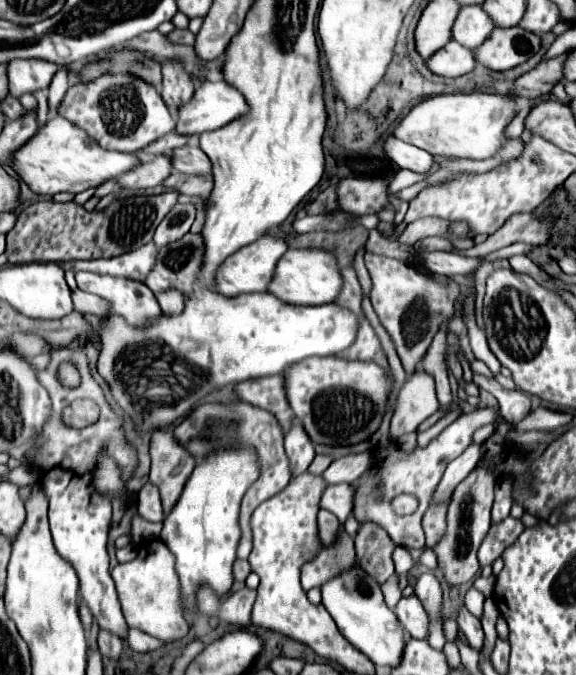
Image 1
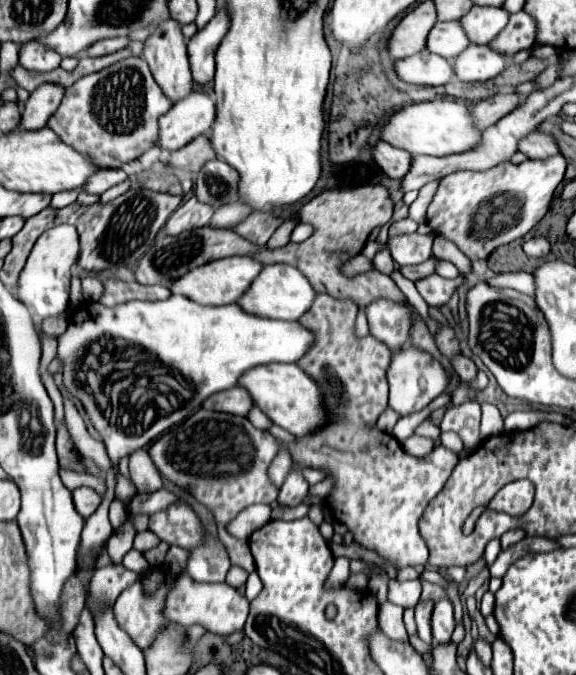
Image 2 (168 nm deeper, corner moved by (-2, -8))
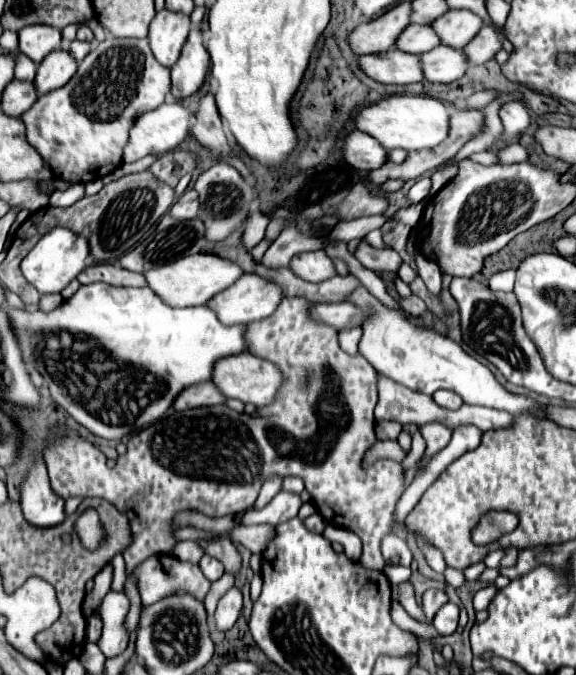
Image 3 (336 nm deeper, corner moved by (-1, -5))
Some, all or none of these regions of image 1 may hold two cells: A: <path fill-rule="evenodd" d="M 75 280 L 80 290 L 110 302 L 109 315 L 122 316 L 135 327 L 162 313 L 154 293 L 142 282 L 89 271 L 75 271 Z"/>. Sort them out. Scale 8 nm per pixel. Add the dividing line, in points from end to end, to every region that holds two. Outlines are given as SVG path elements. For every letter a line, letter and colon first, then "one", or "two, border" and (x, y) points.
A: one

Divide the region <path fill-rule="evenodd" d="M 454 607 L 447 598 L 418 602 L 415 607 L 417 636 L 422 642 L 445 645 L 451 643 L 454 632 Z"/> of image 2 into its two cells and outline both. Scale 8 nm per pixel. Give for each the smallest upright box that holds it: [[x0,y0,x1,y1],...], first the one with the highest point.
[[430,597,455,645],[415,599,434,644]]

